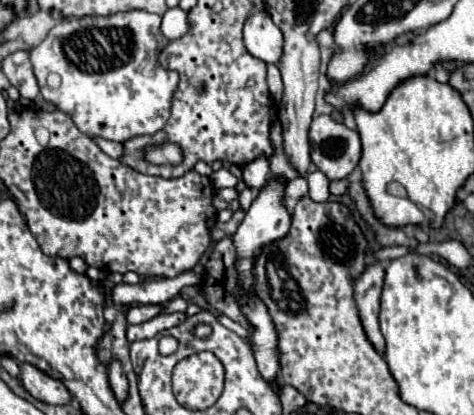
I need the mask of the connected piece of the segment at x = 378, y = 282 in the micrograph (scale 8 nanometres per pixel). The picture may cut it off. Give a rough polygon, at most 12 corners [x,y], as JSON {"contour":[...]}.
{"contour":[[371,264],[355,282],[361,324],[383,354],[379,298],[385,270]]}

